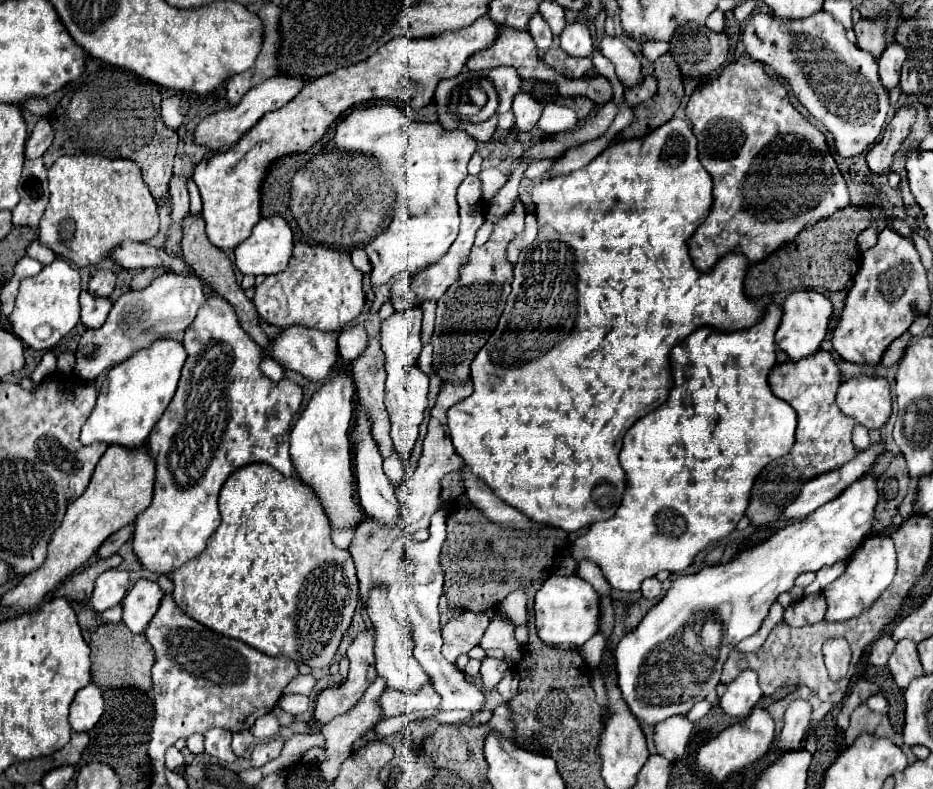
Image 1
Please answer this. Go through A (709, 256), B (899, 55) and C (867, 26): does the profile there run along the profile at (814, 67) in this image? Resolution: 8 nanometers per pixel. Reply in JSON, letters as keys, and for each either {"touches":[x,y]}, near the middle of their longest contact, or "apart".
{"A":{"touches":[756,59]},"B":{"touches":[879,77]},"C":{"touches":[865,51]}}

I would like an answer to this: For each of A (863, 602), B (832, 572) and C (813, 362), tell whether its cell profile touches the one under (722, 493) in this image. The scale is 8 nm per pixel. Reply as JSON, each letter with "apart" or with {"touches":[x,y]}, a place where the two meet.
{"A":"apart","B":"apart","C":{"touches":[794,434]}}

